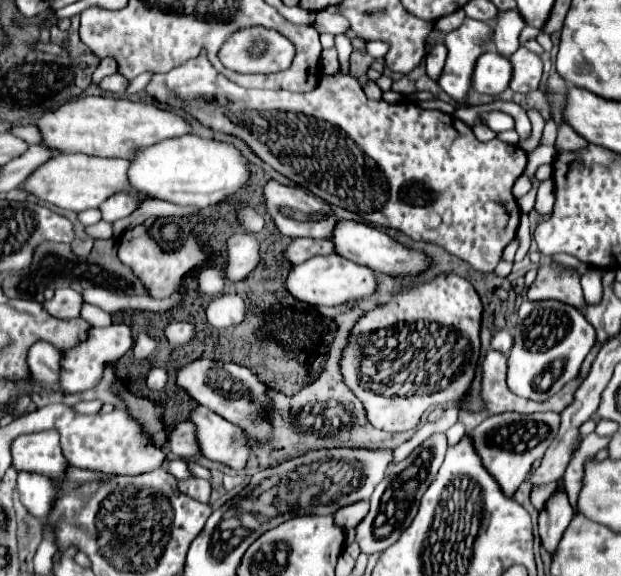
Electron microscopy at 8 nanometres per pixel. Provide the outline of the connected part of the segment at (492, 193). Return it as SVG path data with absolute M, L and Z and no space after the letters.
M205 51L199 53L199 57L189 59L187 63L171 69L165 75L153 75L151 81L145 87L147 93L151 93L157 101L167 103L171 109L183 109L191 119L199 121L203 127L213 129L213 131L221 131L227 135L233 135L237 139L241 139L261 161L265 161L269 167L273 167L277 173L289 177L291 181L295 181L297 185L309 189L313 195L321 197L323 201L343 207L355 215L359 215L365 223L373 223L373 225L381 225L381 227L393 227L405 235L409 235L413 241L427 241L427 243L435 243L439 247L443 247L447 253L467 261L475 271L481 273L491 273L503 253L503 249L511 243L511 239L517 233L517 225L519 225L519 207L517 201L511 195L511 187L517 181L517 177L525 171L527 165L527 153L519 147L519 145L509 145L503 143L501 139L493 139L487 143L481 143L475 139L471 127L467 127L463 121L459 121L453 115L441 113L441 111L429 111L429 109L421 109L419 105L411 103L411 101L401 101L395 105L389 105L387 101L379 99L379 101L371 101L367 99L367 95L363 93L361 85L357 83L355 77L351 75L327 75L325 83L319 85L315 91L309 93L289 93L289 91L265 91L265 89L241 89L239 85L233 85L233 81L229 81L225 75L221 75L205 57Z

